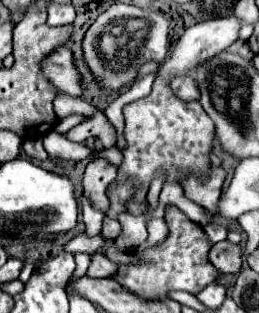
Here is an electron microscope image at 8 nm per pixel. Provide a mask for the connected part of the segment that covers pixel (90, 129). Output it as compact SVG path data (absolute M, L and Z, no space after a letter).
M97 109L89 119L85 119L81 125L73 127L67 135L65 135L69 141L85 141L89 137L97 137L103 147L113 147L115 145L115 127L109 123L107 115Z

